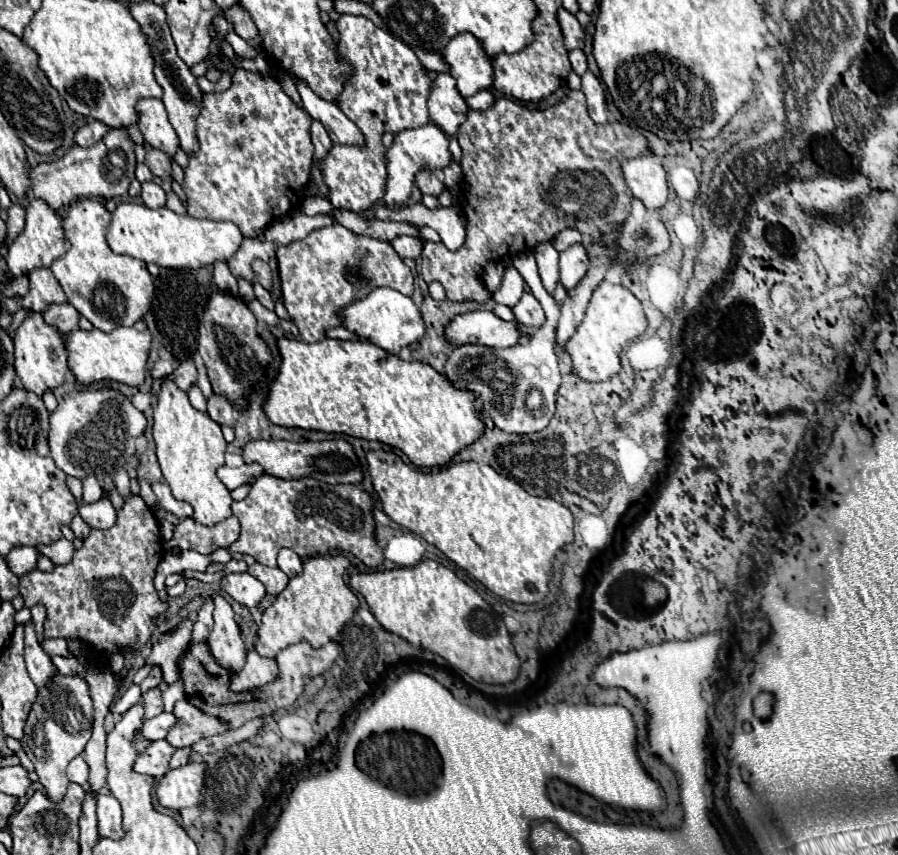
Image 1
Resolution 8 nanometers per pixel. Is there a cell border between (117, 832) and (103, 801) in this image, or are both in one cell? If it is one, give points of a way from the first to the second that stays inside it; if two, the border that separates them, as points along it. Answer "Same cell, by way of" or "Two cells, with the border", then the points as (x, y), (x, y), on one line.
Same cell, by way of (116, 820), (113, 808)

